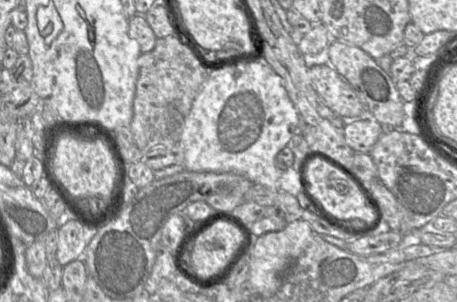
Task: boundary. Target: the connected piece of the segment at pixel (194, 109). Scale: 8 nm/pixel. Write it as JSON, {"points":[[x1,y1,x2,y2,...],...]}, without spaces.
{"points":[[262,60,242,62,212,71,193,101,186,116,178,146,182,151,182,166,190,172,235,173,262,185,278,195,279,205,285,211,287,223,301,219,303,208,298,198,280,189,283,170,276,165,277,154,290,139,300,133,300,118,278,74]]}

